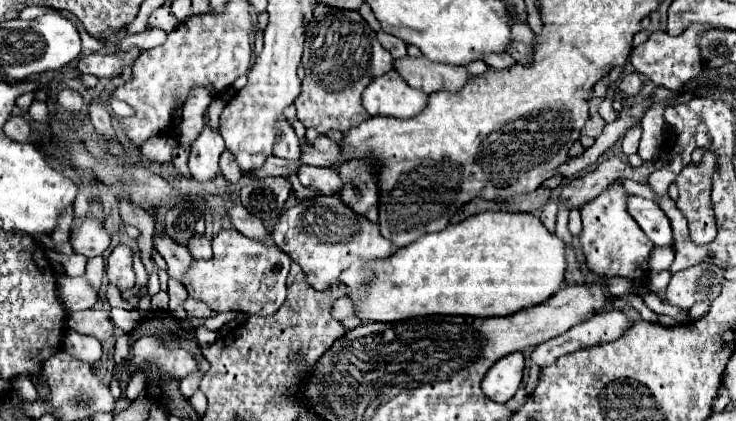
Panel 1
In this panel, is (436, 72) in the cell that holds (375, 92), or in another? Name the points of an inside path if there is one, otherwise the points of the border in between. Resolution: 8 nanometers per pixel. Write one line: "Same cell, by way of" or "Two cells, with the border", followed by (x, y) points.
Two cells, with the border (393, 70), (396, 70), (400, 74), (400, 77), (404, 79), (404, 81), (407, 81), (414, 89), (422, 91), (422, 93), (428, 94), (429, 96)

